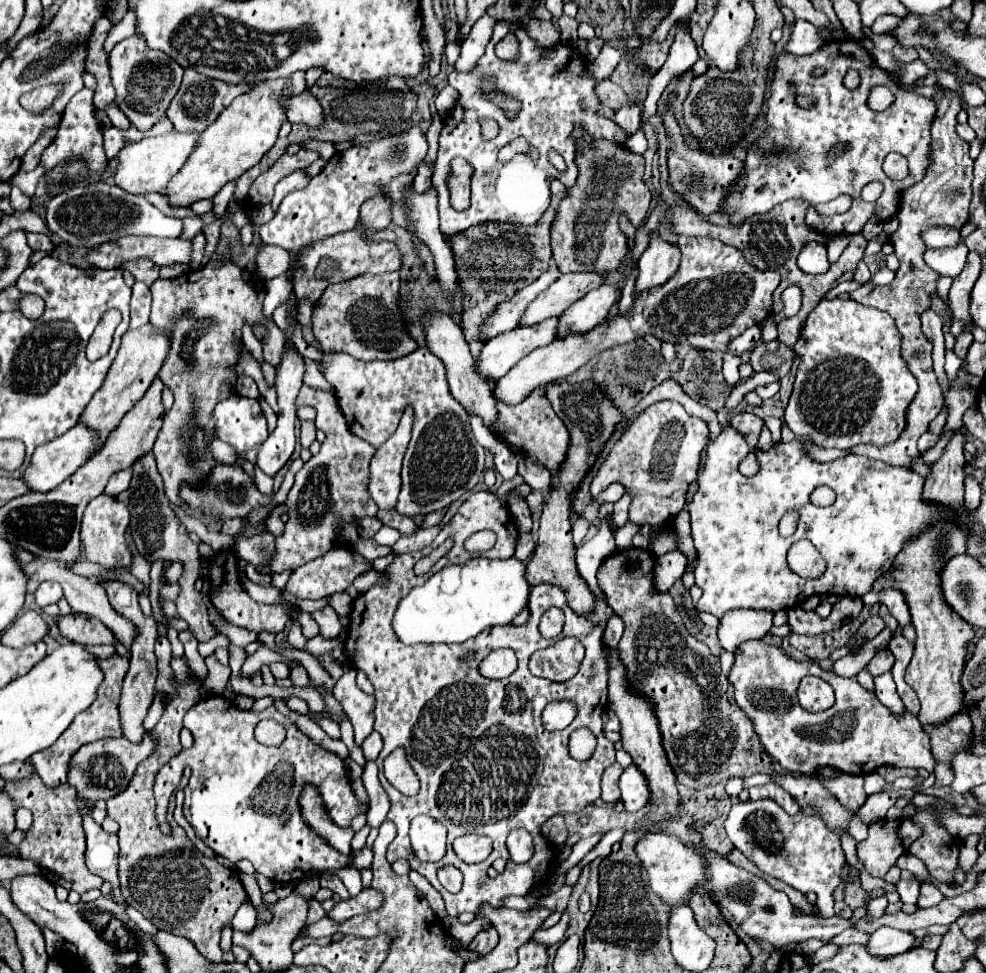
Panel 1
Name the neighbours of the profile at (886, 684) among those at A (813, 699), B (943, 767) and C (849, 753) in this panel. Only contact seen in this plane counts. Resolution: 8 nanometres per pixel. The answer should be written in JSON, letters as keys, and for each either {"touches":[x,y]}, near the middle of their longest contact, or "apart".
{"A":"apart","B":"apart","C":{"touches":[886,705]}}

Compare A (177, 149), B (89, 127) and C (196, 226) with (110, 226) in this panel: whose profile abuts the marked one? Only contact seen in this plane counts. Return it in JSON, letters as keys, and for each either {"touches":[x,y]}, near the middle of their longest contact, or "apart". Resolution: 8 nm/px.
{"A":{"touches":[126,191]},"B":{"touches":[84,184]},"C":{"touches":[183,227]}}

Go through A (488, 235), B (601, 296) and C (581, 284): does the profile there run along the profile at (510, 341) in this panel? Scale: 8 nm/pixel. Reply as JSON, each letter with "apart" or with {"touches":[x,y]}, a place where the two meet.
{"A":{"touches":[480,351]},"B":{"touches":[556,327]},"C":{"touches":[537,323]}}

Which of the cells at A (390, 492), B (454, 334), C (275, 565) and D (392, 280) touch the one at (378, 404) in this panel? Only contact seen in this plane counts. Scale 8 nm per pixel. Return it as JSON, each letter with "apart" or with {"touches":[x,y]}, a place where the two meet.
{"A":{"touches":[406,448]},"B":{"touches":[447,381]},"C":{"touches":[348,424]},"D":{"touches":[370,360]}}

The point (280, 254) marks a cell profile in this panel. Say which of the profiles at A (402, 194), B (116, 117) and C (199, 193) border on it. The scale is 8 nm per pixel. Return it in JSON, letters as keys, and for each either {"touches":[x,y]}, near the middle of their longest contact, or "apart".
{"A":{"touches":[279,246]},"B":"apart","C":"apart"}

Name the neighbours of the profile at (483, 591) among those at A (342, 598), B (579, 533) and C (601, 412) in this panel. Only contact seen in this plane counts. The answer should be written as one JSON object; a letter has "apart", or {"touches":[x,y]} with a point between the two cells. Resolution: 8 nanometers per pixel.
{"A":"apart","B":"apart","C":{"touches":[524,576]}}

